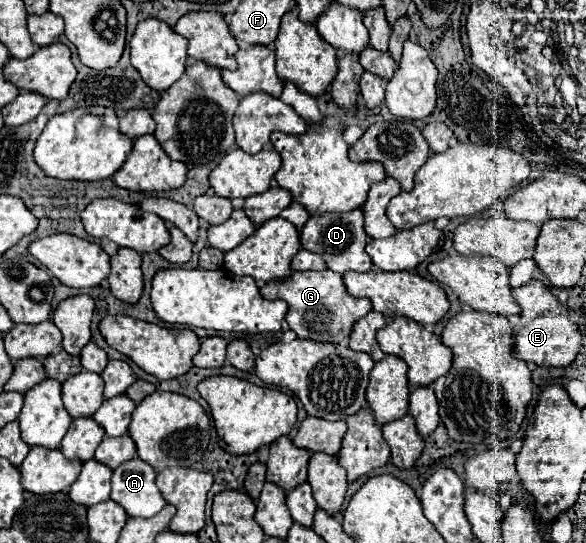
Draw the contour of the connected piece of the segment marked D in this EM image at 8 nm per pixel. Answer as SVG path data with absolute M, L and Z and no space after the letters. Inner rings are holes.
M361 208L345 212L345 214L311 214L299 236L301 246L305 250L321 254L327 262L327 268L337 274L343 274L347 270L369 272L373 268L373 262L371 262L369 254L365 252L367 234L365 234L363 224L365 224L365 216L363 216Z

